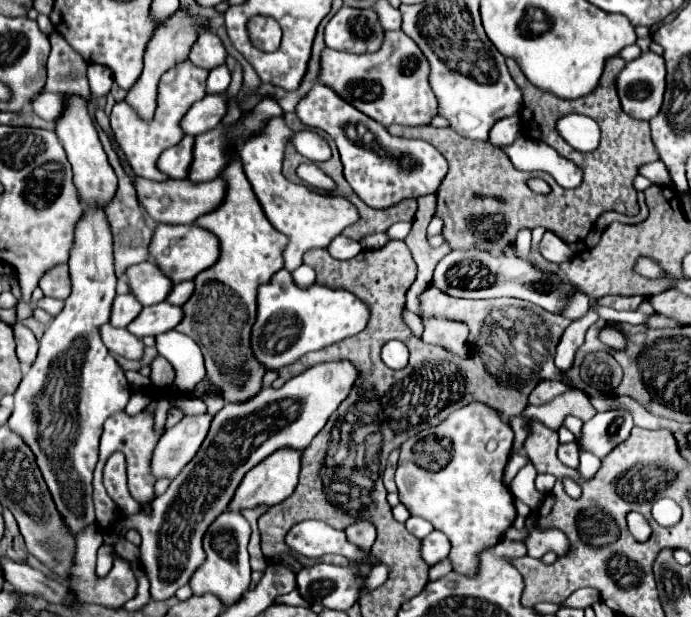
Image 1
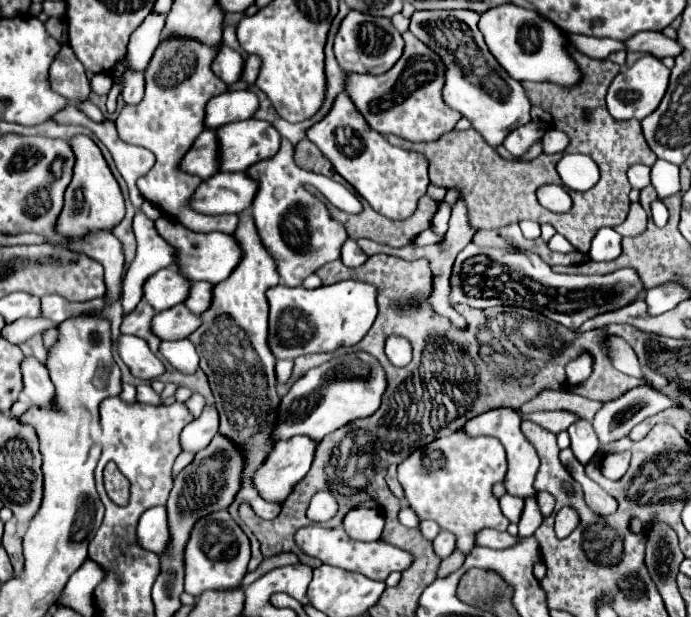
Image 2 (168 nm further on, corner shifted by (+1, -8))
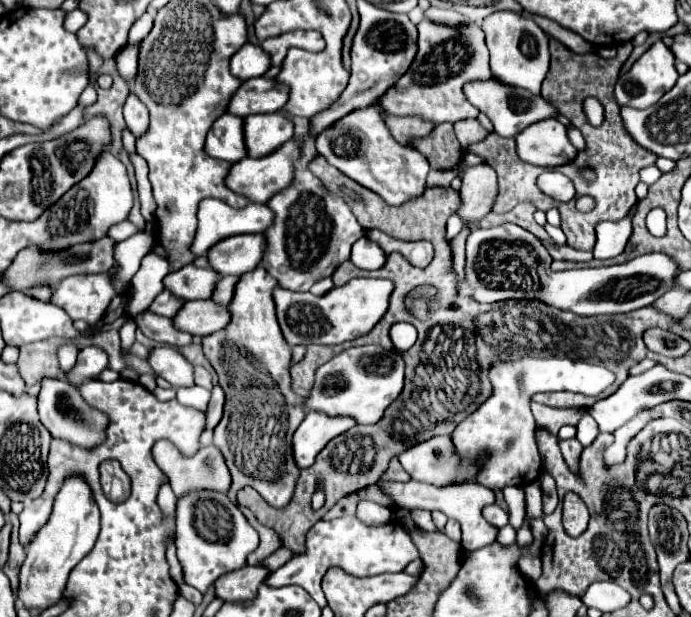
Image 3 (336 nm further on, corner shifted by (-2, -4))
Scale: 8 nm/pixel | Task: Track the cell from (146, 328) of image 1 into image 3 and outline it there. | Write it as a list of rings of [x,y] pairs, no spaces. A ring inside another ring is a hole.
[[[191,300],[175,314],[175,328],[181,332],[191,332],[193,336],[207,336],[223,326],[227,326],[227,308],[215,304],[213,300]]]

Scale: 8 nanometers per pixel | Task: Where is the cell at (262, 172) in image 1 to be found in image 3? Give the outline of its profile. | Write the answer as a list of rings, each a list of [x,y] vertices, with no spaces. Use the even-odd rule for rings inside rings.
[[[295,168],[293,186],[277,192],[267,206],[275,212],[275,220],[267,232],[263,232],[267,240],[267,248],[261,260],[261,266],[277,278],[279,286],[287,290],[305,292],[319,278],[331,276],[337,264],[349,260],[351,246],[359,240],[365,230],[357,224],[353,212],[345,204],[345,200],[333,192],[329,192],[317,176],[309,170]]]

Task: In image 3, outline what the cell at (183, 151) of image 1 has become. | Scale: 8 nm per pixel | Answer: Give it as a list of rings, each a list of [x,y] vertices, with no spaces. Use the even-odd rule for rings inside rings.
[[[233,114],[219,116],[207,134],[205,154],[233,164],[245,158],[247,150],[243,144],[243,118]]]

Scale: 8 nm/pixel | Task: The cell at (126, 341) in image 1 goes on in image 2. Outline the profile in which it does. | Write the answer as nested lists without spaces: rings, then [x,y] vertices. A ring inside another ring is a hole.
[[[126,334],[120,336],[118,354],[136,378],[154,380],[166,372],[160,358],[156,354],[152,354],[148,344],[138,336],[126,336]]]

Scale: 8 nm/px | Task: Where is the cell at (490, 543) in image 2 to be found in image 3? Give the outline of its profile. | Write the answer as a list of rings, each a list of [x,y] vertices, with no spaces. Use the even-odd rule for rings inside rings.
[[[379,480],[379,486],[383,488],[383,492],[387,492],[395,500],[395,504],[399,508],[407,508],[407,510],[423,508],[423,510],[431,510],[431,512],[439,510],[439,512],[447,514],[449,518],[457,520],[461,524],[461,530],[463,530],[461,546],[467,548],[467,550],[471,550],[471,552],[477,550],[477,548],[483,548],[487,544],[497,542],[499,528],[495,528],[493,524],[487,524],[487,520],[483,520],[483,516],[481,516],[483,506],[495,502],[495,492],[491,488],[487,488],[487,486],[483,486],[483,484],[455,484],[455,486],[437,488],[437,486],[415,482],[415,480],[409,480],[405,484]]]

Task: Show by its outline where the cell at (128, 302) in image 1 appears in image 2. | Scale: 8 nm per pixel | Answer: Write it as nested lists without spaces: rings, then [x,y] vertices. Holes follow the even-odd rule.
[[[142,300],[136,306],[136,310],[122,320],[122,334],[134,334],[134,336],[144,338],[148,342],[150,350],[156,354],[158,346],[160,346],[160,338],[154,336],[154,332],[152,332],[154,314],[156,314],[156,310],[146,300]]]

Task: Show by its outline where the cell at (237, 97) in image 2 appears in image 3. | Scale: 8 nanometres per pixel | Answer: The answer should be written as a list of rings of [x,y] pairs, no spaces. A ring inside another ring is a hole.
[[[251,78],[245,80],[239,90],[231,96],[227,104],[227,112],[235,116],[249,116],[249,114],[265,114],[277,112],[285,106],[289,96],[287,86],[277,84],[271,78]]]

